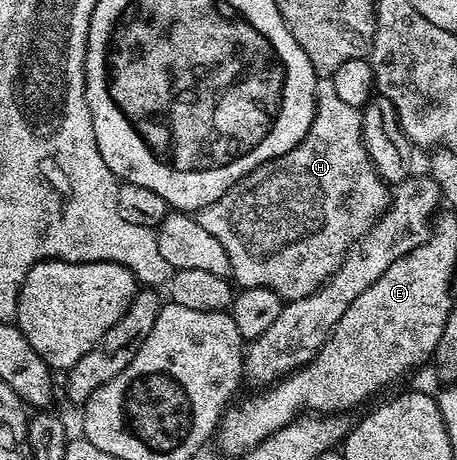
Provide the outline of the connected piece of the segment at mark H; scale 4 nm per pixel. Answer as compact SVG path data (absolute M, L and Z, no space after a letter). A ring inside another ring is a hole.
M329 78L318 79L316 98L317 109L311 126L294 148L251 170L218 200L211 202L211 206L196 213L203 230L219 238L223 250L227 250L227 262L231 262L236 287L273 290L285 302L318 292L345 261L353 244L387 211L391 199L390 185L373 167L365 149L362 113L350 101L339 98Z

